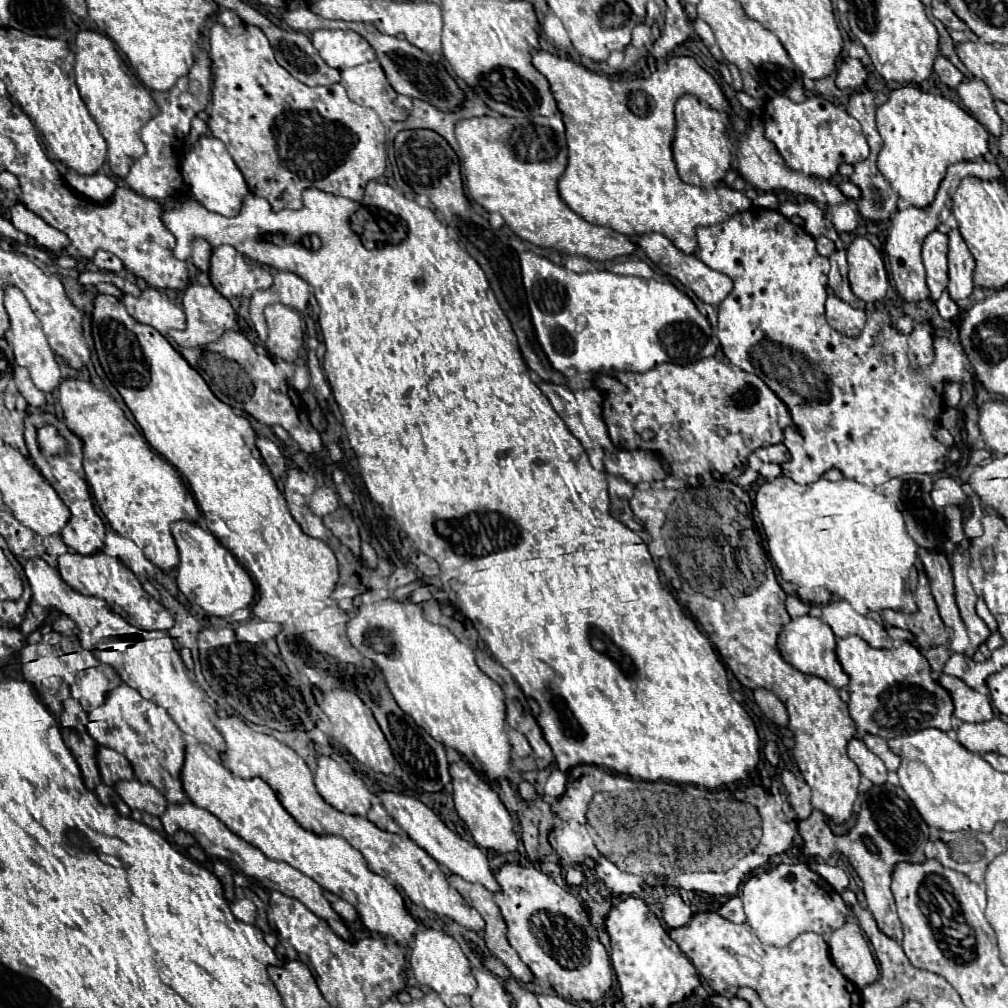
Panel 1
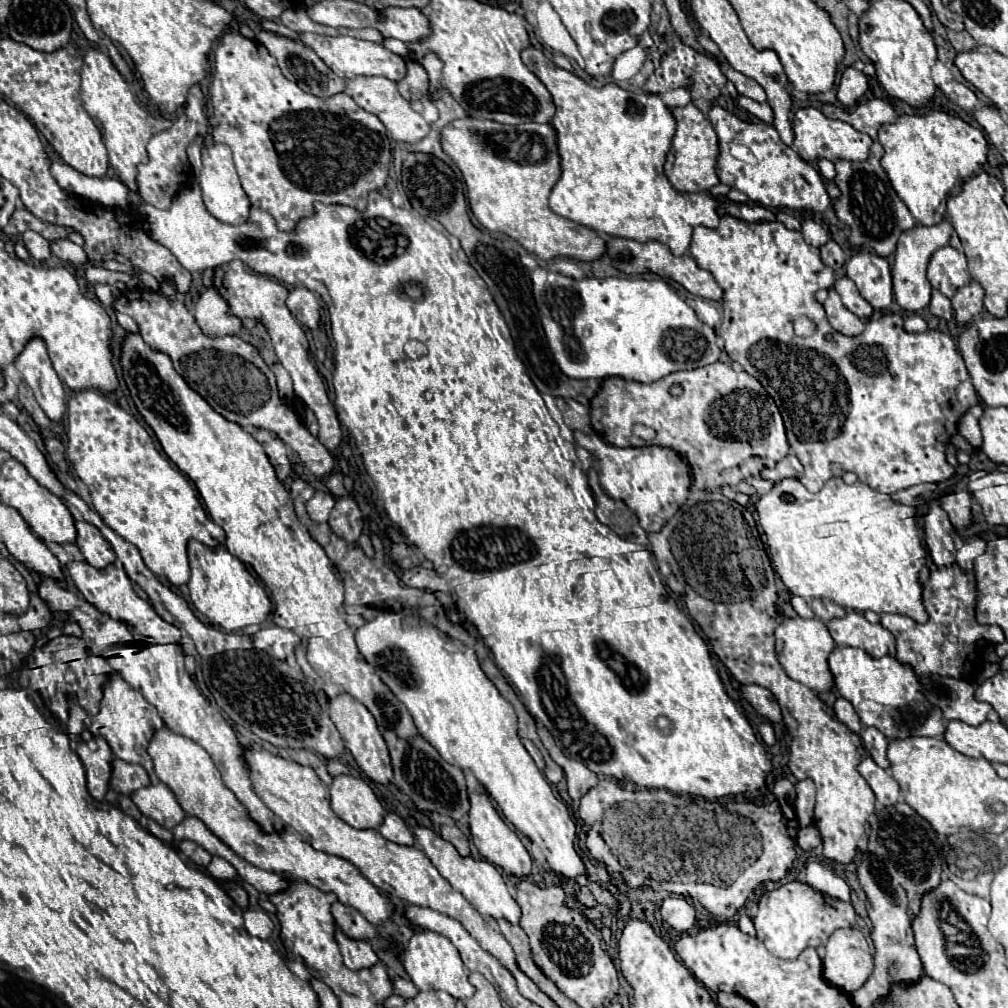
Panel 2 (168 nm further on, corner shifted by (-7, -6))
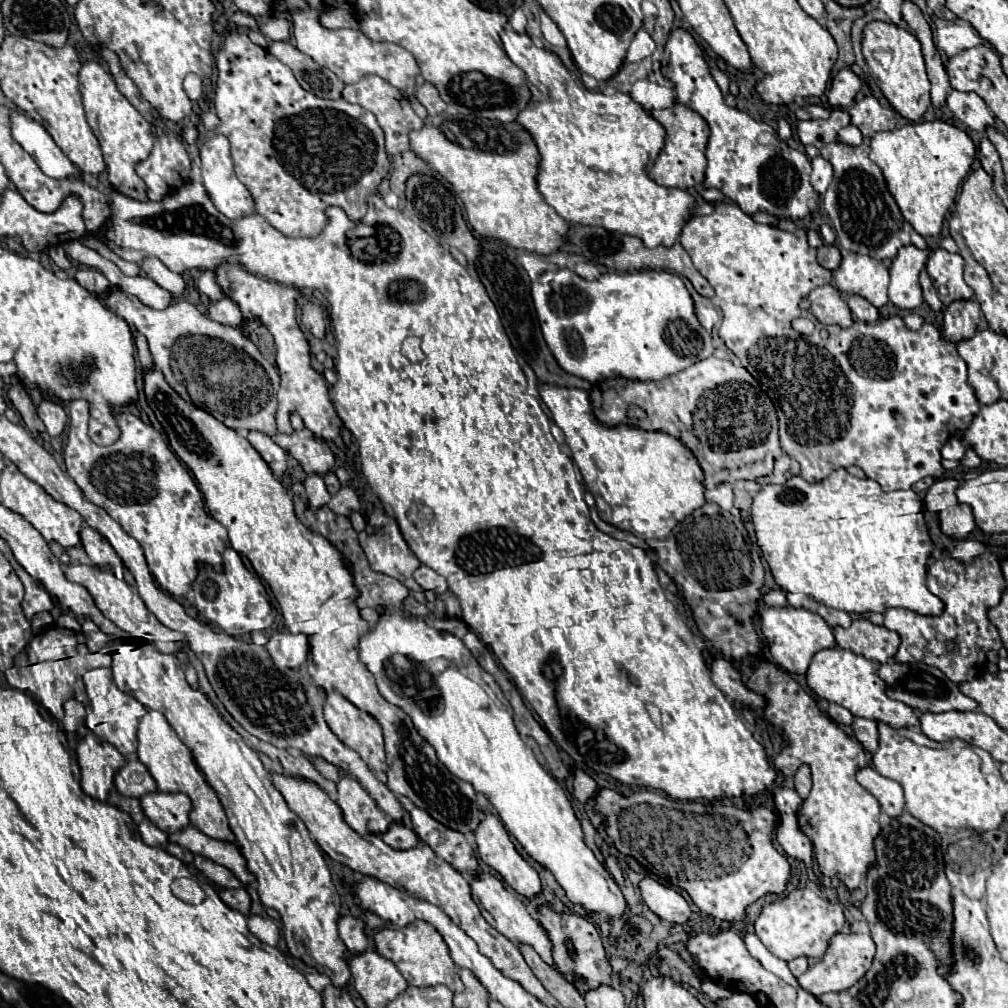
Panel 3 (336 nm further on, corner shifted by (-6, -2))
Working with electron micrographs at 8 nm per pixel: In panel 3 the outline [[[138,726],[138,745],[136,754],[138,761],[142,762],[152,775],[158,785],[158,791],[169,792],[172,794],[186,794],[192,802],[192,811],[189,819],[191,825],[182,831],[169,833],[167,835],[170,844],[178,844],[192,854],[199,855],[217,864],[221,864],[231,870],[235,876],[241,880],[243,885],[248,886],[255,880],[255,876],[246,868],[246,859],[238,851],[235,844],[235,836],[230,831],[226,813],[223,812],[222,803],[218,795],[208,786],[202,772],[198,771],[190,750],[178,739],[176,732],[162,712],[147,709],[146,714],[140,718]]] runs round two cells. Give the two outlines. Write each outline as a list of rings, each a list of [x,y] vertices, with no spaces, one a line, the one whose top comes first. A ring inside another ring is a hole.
[[[147,709],[139,723],[137,729],[138,750],[135,753],[138,755],[138,761],[146,766],[156,781],[158,791],[186,794],[192,802],[192,811],[189,814],[191,825],[215,840],[235,842],[234,833],[230,831],[230,825],[228,825],[228,819],[226,813],[223,812],[218,795],[208,786],[202,772],[198,771],[196,764],[194,764],[190,750],[178,739],[164,714]]]
[[[193,825],[182,831],[169,833],[167,838],[170,844],[178,844],[190,850],[192,854],[208,858],[228,868],[245,886],[255,880],[255,876],[246,868],[246,859],[243,859],[235,842],[210,838]]]

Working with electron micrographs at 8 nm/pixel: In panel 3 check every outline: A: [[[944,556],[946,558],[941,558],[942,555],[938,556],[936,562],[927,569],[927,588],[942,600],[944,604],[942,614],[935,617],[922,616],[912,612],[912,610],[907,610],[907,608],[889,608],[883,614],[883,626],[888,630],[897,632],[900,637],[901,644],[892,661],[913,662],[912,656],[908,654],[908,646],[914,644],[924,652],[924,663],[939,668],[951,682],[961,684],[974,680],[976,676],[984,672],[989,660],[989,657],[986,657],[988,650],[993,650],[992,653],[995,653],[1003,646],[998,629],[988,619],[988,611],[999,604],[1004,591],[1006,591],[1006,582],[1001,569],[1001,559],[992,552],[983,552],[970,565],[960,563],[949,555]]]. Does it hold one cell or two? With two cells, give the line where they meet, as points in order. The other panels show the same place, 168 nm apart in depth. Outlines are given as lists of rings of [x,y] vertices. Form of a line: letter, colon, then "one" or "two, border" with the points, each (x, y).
A: one

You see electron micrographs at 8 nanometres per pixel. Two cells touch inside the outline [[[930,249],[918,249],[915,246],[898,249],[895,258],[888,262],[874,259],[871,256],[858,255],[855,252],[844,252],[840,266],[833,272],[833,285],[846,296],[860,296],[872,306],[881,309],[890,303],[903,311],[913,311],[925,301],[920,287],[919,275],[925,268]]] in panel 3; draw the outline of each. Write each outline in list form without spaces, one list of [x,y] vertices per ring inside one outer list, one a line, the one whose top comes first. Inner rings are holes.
[[[912,245],[898,249],[897,256],[888,264],[888,296],[892,306],[903,311],[913,311],[925,301],[919,275],[930,254],[930,249],[918,249]]]
[[[844,252],[832,283],[843,297],[860,296],[877,309],[889,303],[888,262],[874,257]]]

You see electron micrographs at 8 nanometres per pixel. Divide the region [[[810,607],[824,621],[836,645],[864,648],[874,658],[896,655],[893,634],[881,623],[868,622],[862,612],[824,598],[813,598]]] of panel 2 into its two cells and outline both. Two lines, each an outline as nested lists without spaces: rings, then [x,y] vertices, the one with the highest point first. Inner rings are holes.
[[[813,598],[810,607],[813,608],[816,618],[822,621],[840,618],[846,614],[846,607],[839,606],[839,604],[824,598]]]
[[[846,609],[845,616],[832,618],[824,621],[824,623],[836,645],[864,648],[874,658],[896,655],[896,640],[893,634],[886,630],[881,623],[873,624],[868,622],[862,612]]]

